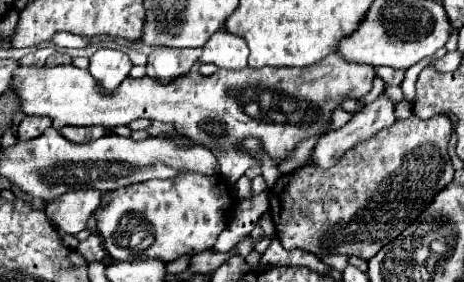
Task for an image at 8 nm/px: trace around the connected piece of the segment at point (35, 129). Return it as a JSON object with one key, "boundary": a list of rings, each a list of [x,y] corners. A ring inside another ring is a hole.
{"boundary":[[[25,116],[23,122],[17,128],[17,140],[33,140],[41,136],[49,128],[49,120],[39,118],[39,116]]]}

